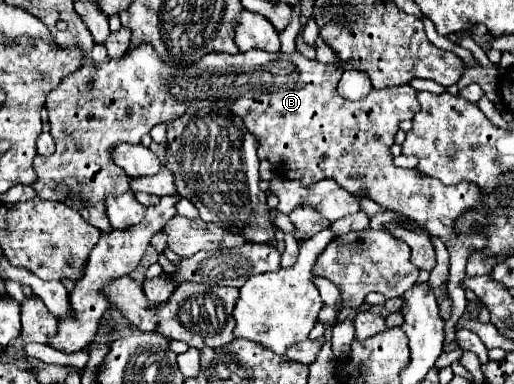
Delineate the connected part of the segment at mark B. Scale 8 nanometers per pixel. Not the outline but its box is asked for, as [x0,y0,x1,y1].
[32,44,486,346]

